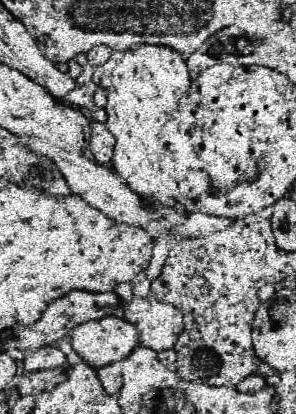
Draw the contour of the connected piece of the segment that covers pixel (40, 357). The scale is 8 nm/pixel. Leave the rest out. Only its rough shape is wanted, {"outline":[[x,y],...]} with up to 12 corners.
{"outline":[[53,346],[25,356],[25,370],[61,368],[65,356]]}

